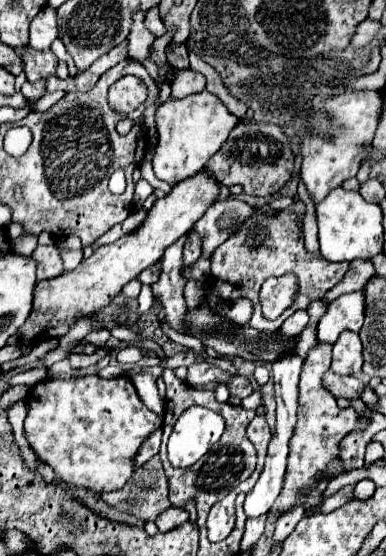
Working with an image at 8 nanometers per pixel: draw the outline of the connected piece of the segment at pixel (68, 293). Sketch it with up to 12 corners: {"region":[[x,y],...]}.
{"region":[[206,171],[174,185],[142,227],[40,281],[22,337],[68,333],[160,261],[216,197]]}

